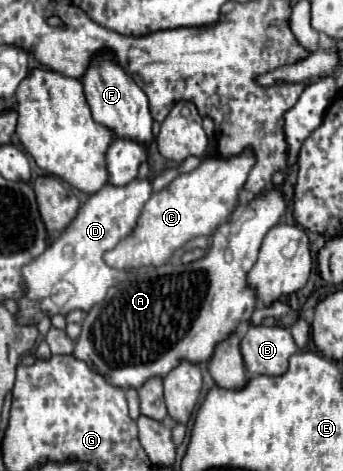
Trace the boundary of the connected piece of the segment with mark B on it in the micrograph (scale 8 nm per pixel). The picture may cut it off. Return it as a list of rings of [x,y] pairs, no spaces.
[[[250,325],[240,343],[246,371],[250,375],[284,375],[288,359],[298,351],[284,327]]]

